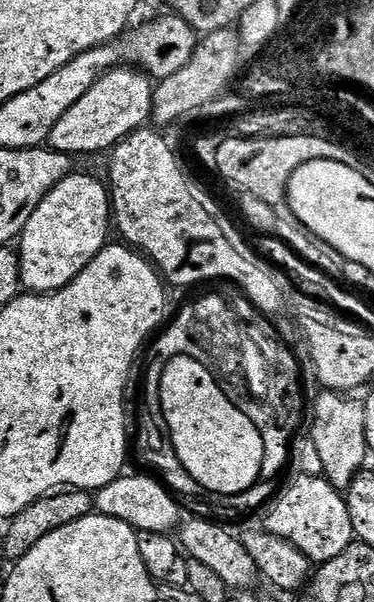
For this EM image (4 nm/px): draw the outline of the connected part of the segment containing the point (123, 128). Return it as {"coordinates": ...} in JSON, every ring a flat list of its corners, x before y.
{"coordinates":[[139,69,108,71,93,84,86,96,82,96,82,100,78,100,78,104,74,104,74,108,70,108,70,112,66,112,66,116,62,116,62,120,58,120,58,124,54,124,47,145,73,156,111,151,125,136,141,129,151,119,153,89,153,79]]}

